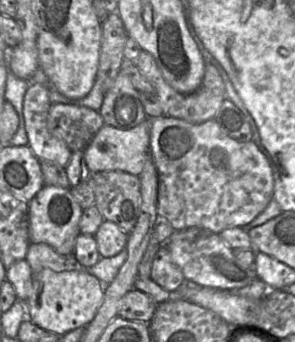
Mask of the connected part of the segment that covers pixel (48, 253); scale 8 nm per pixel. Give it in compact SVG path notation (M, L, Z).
M30 243L26 254L33 274L43 269L51 269L56 272L72 271L82 268L76 260L74 253L60 254L46 243Z

